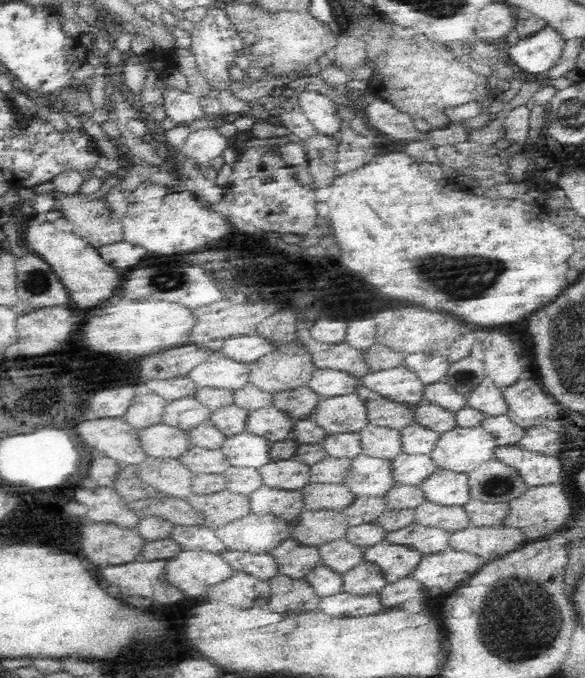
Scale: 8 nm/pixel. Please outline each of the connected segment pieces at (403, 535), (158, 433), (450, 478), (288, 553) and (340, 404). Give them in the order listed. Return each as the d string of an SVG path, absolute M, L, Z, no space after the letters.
M418 523L410 524L406 528L388 532L386 540L412 547L423 555L436 554L448 549L452 533L444 528L424 526Z
M158 424L139 430L144 451L150 457L178 459L190 448L190 432L174 426Z
M438 468L422 482L422 488L429 502L442 506L462 506L472 500L466 473Z
M290 538L280 542L270 554L278 561L280 573L293 579L304 579L316 566L322 565L318 547L306 546Z
M358 393L323 398L318 402L310 419L324 428L327 434L360 432L369 424L366 401Z

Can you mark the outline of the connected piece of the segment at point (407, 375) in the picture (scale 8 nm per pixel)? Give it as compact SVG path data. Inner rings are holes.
M403 364L390 370L370 372L363 377L364 387L390 400L416 405L425 400L424 382Z

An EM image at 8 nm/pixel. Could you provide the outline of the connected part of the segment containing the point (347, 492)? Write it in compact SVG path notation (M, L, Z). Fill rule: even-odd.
M311 482L302 488L304 508L308 510L339 510L344 511L357 496L346 483L324 484Z

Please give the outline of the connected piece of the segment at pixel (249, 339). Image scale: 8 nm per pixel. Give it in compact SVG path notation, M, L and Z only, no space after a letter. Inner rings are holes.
M238 336L238 338L226 340L224 354L238 360L238 362L256 363L256 360L264 358L272 350L276 350L276 344L272 344L272 340L268 340L268 338L262 338L262 336Z

